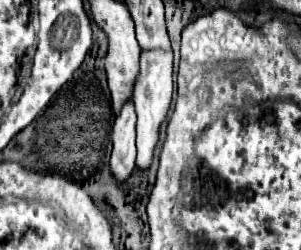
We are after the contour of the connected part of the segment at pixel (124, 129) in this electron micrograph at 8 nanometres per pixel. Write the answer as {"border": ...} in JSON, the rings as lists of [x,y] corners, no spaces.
{"border":[[[126,102],[116,116],[116,122],[112,126],[112,158],[110,168],[116,180],[126,180],[134,166],[136,166],[136,110],[134,102]]]}

